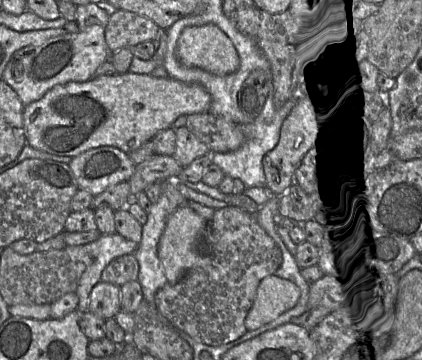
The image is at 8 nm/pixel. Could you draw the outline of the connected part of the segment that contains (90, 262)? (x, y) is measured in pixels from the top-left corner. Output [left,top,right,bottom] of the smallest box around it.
[64,233,137,313]

